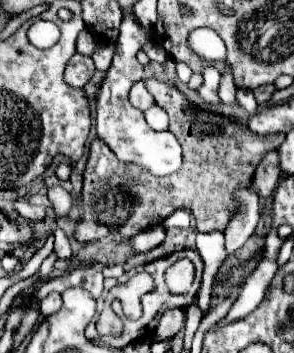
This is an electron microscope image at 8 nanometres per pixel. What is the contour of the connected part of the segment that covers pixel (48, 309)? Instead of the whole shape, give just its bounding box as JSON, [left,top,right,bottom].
[40,292,62,318]

